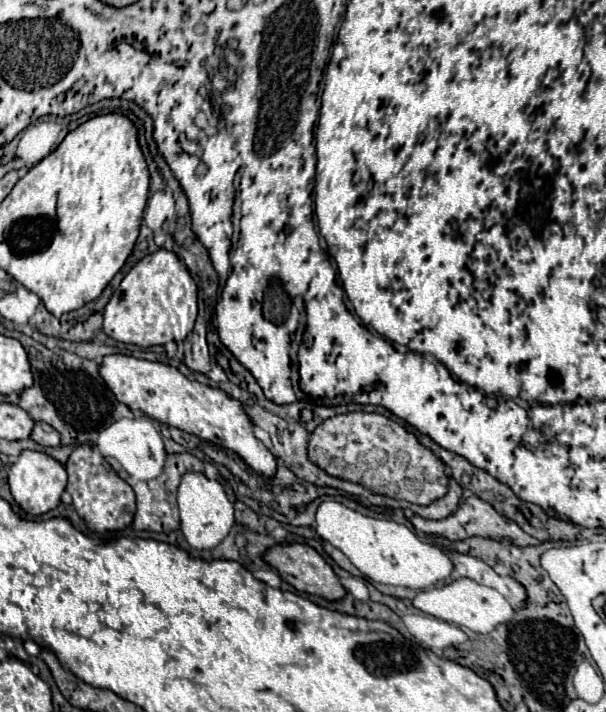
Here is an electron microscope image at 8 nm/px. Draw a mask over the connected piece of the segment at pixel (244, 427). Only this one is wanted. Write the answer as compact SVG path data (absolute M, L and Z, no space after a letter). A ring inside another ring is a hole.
M112 354L104 356L100 364L100 376L108 384L108 388L116 394L116 398L126 404L132 412L140 410L142 414L168 424L172 428L184 430L188 434L200 436L220 448L236 452L256 474L272 478L276 474L276 458L274 454L254 436L254 424L250 416L244 412L242 404L230 398L220 388L210 388L196 380L188 380L182 372L172 366L160 362L138 360L132 356Z

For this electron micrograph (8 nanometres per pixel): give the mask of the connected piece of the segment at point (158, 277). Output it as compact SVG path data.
M164 248L144 256L112 294L102 316L102 330L110 338L134 346L158 346L170 340L182 342L194 328L198 314L198 286L184 262Z

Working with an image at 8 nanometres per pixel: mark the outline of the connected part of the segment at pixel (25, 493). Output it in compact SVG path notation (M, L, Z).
M24 450L24 454L18 456L18 462L10 466L8 482L10 482L10 492L18 502L18 506L32 516L40 516L54 510L60 504L60 496L66 490L66 470L60 462L42 452Z

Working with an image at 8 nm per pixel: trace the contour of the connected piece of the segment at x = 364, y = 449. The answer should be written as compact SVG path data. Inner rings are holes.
M350 412L328 418L312 432L308 458L330 476L356 482L372 494L382 494L420 506L428 506L448 492L444 462L436 458L432 450L422 446L404 426L382 414Z

